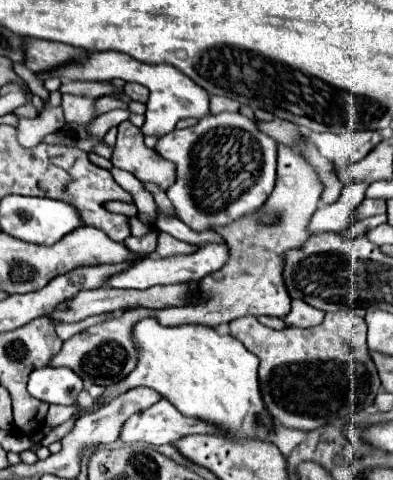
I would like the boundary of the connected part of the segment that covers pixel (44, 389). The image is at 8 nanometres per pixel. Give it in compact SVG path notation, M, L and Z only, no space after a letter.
M64 366L36 368L28 380L28 392L48 404L74 404L80 390L80 376Z

